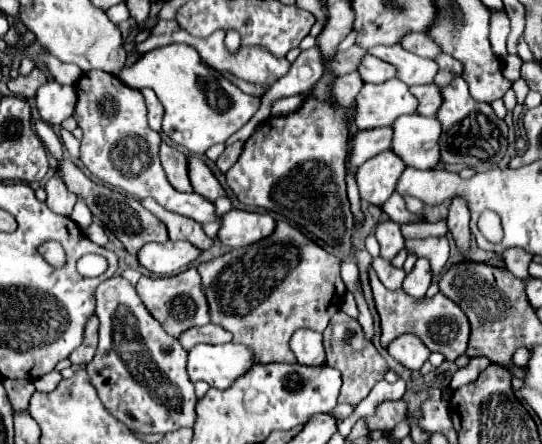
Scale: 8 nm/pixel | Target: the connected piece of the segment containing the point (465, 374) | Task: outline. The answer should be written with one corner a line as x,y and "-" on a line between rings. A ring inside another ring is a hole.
471,358
471,362
469,362
465,368
461,368
459,372
453,374
453,380
451,380
449,388
451,388
451,390
457,390
459,386
465,386
465,384
477,380
477,376
479,376
489,364
491,364
491,362
489,362
487,358

